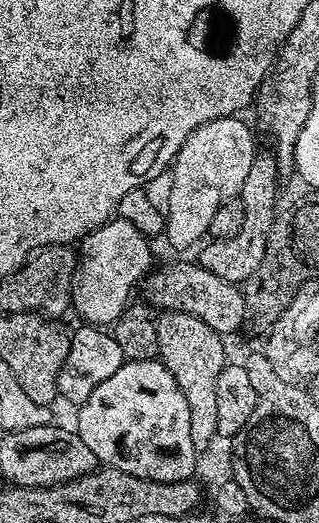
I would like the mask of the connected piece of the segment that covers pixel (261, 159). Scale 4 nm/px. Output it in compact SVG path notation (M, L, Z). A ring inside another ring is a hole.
M255 152L252 167L245 176L240 192L242 200L246 202L244 227L240 227L240 231L236 235L232 235L232 239L207 240L201 246L202 254L196 257L198 264L228 281L244 283L249 279L252 271L256 271L256 267L260 267L260 259L264 259L264 251L268 247L268 231L272 231L272 223L280 208L278 177L280 178L280 170L273 152Z

